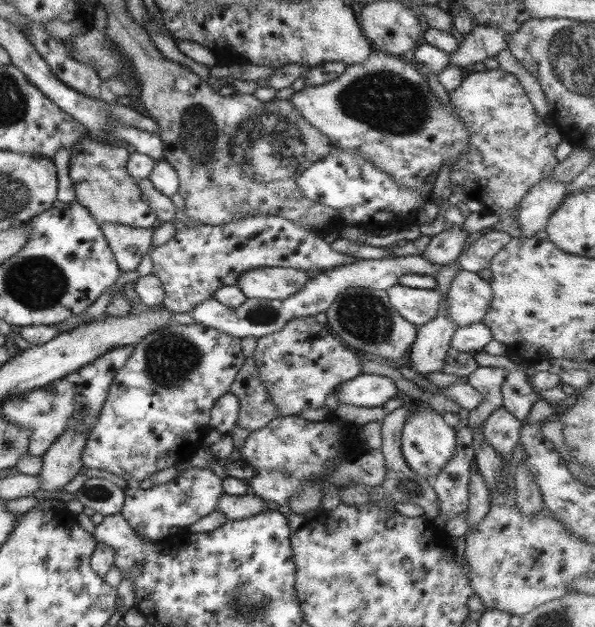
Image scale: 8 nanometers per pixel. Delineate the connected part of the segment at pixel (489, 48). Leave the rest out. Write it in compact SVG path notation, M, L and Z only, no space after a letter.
M477 25L463 36L455 52L449 54L450 63L455 66L469 66L493 58L507 49L508 33L490 26Z

